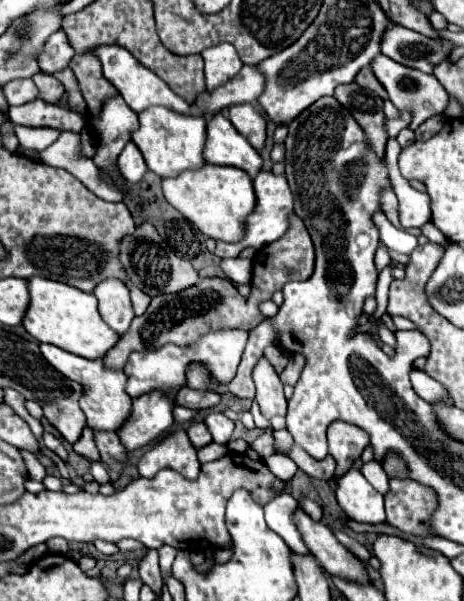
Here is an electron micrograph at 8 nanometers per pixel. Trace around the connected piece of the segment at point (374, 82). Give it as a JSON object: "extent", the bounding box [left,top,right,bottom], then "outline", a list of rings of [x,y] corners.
{"extent":[355,66,387,100],"outline":[[[371,66],[363,68],[363,70],[357,74],[355,82],[357,82],[359,86],[363,86],[363,88],[371,88],[371,90],[373,90],[375,94],[379,94],[383,100],[387,98],[387,90],[383,88],[383,84],[379,84],[379,80],[375,78],[375,74],[371,72]]]}

